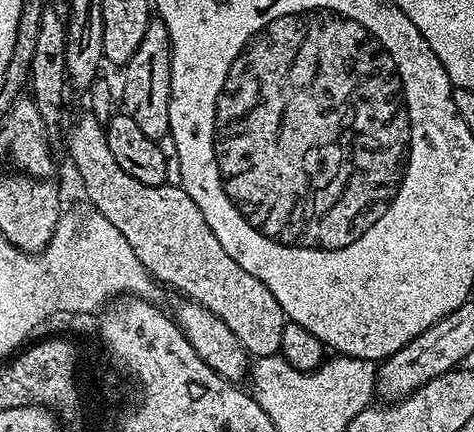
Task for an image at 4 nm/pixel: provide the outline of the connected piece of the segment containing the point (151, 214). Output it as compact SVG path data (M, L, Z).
M83 112L69 126L65 134L66 146L83 181L83 190L91 201L88 203L129 240L129 248L137 252L137 260L141 260L156 283L163 285L164 282L180 290L184 299L191 299L213 312L237 336L249 355L264 358L279 354L285 321L281 304L277 304L273 292L269 292L257 276L249 276L249 272L221 248L221 240L213 236L213 228L209 228L205 216L201 216L201 208L193 204L182 185L150 186L133 180L133 176L117 164L113 152L109 152L105 126L90 112Z

